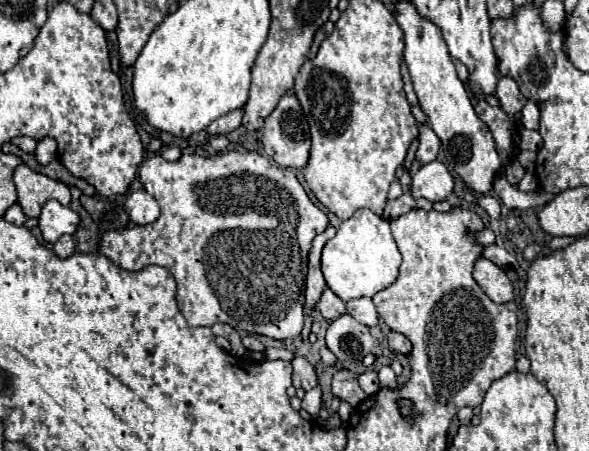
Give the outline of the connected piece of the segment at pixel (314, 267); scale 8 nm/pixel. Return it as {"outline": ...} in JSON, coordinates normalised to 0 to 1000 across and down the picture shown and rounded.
{"outline":[[[557,501],[547,519],[540,519],[530,537],[530,550],[523,559],[523,612],[520,612],[520,678],[533,683],[533,674],[540,670],[543,652],[550,647],[553,639],[553,621],[547,612],[547,599],[543,599],[543,563],[547,563],[547,550],[550,541],[570,519],[570,506],[567,501]]]}

